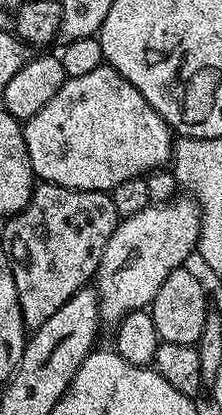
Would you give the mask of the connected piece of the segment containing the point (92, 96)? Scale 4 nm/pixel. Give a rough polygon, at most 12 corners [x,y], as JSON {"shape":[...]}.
{"shape":[[107,64],[22,126],[33,175],[111,192],[174,134]]}

